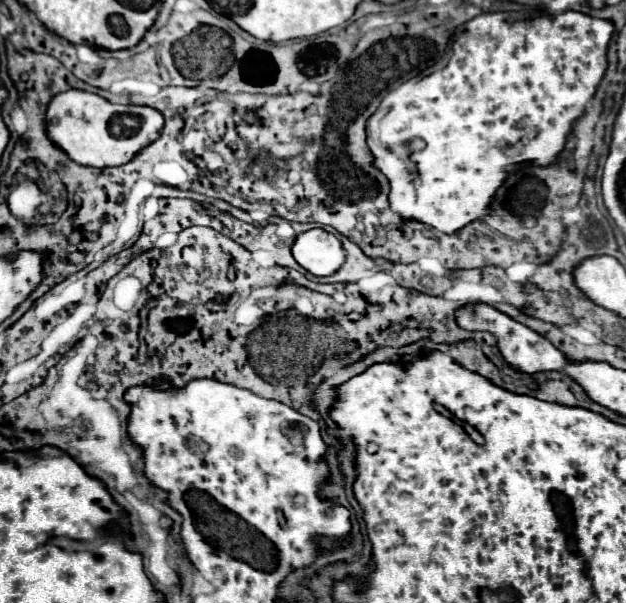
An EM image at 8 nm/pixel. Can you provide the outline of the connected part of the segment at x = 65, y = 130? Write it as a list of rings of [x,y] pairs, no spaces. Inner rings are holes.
[[[67,90],[55,94],[45,112],[47,138],[65,154],[83,166],[121,166],[127,164],[141,148],[159,138],[163,116],[149,106],[111,104],[99,94],[85,90]]]

